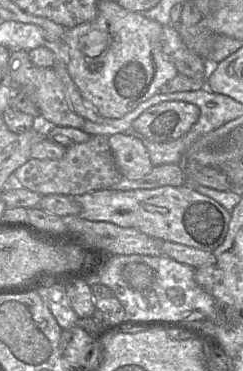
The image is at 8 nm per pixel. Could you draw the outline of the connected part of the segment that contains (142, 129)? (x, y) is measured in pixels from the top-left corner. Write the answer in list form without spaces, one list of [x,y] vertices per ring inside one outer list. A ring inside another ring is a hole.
[[[164,101],[142,112],[131,127],[152,142],[165,143],[185,135],[199,116],[200,109],[194,104]]]

